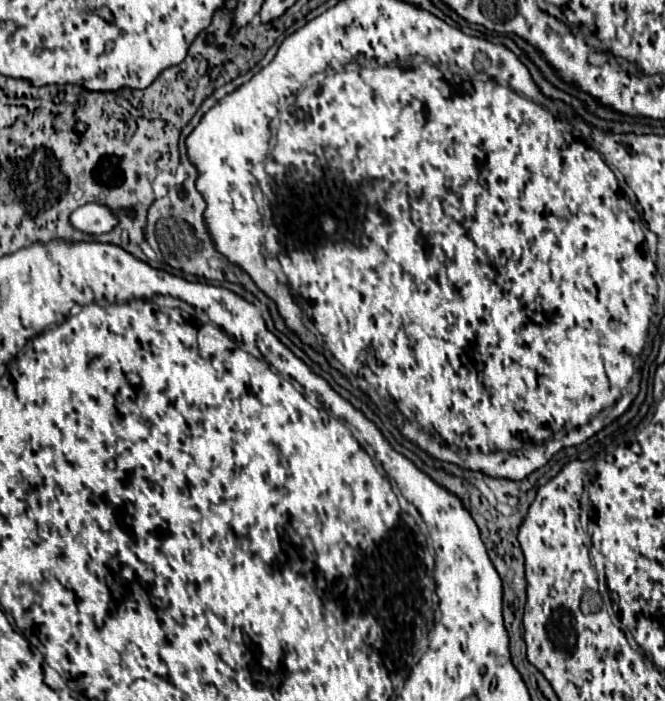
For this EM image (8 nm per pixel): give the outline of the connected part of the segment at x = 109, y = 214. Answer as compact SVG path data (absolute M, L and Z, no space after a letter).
M84 204L76 208L70 216L70 224L74 230L80 230L84 234L104 234L110 232L116 226L116 216L110 208L100 204Z

